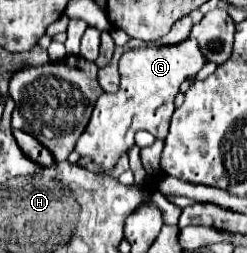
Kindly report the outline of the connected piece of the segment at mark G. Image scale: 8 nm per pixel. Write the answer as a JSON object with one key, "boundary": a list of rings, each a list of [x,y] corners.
{"boundary":[[[193,39],[163,45],[141,47],[123,53],[119,61],[121,85],[117,93],[103,93],[93,109],[91,121],[77,141],[75,151],[81,157],[91,157],[103,169],[115,167],[121,153],[135,145],[133,135],[139,129],[150,131],[156,139],[164,140],[173,115],[173,99],[179,93],[179,85],[205,65],[205,57]]]}

